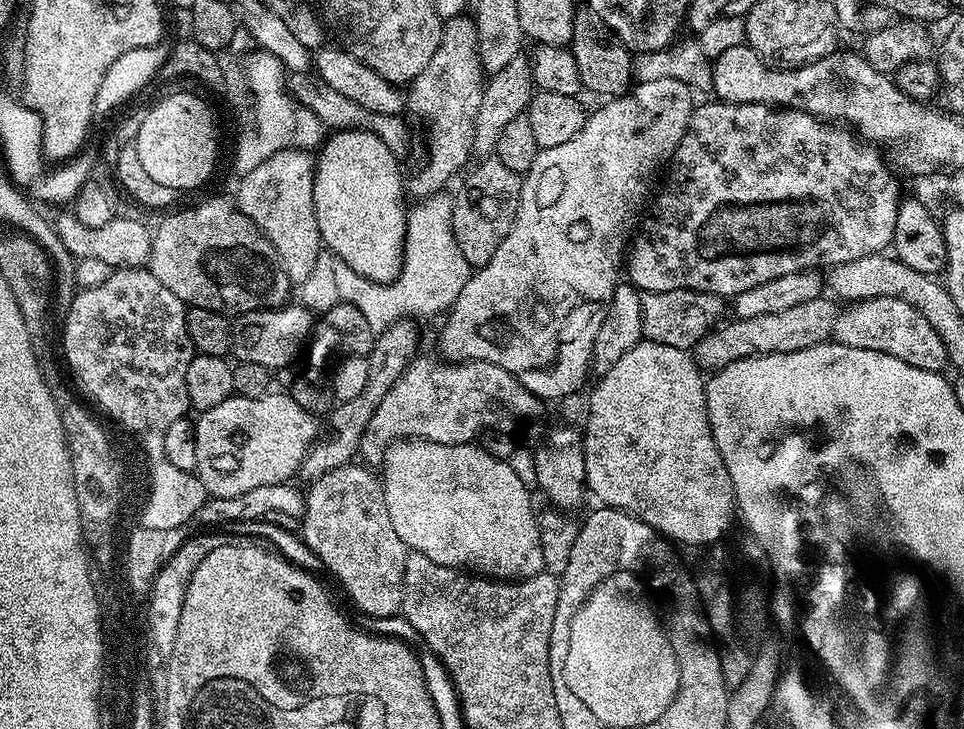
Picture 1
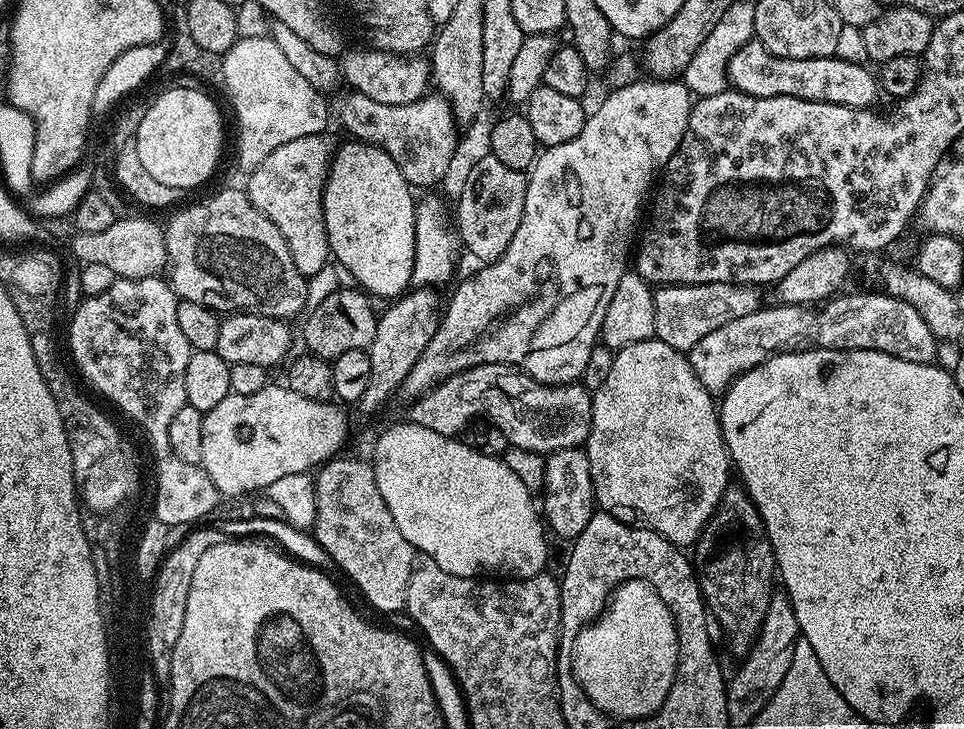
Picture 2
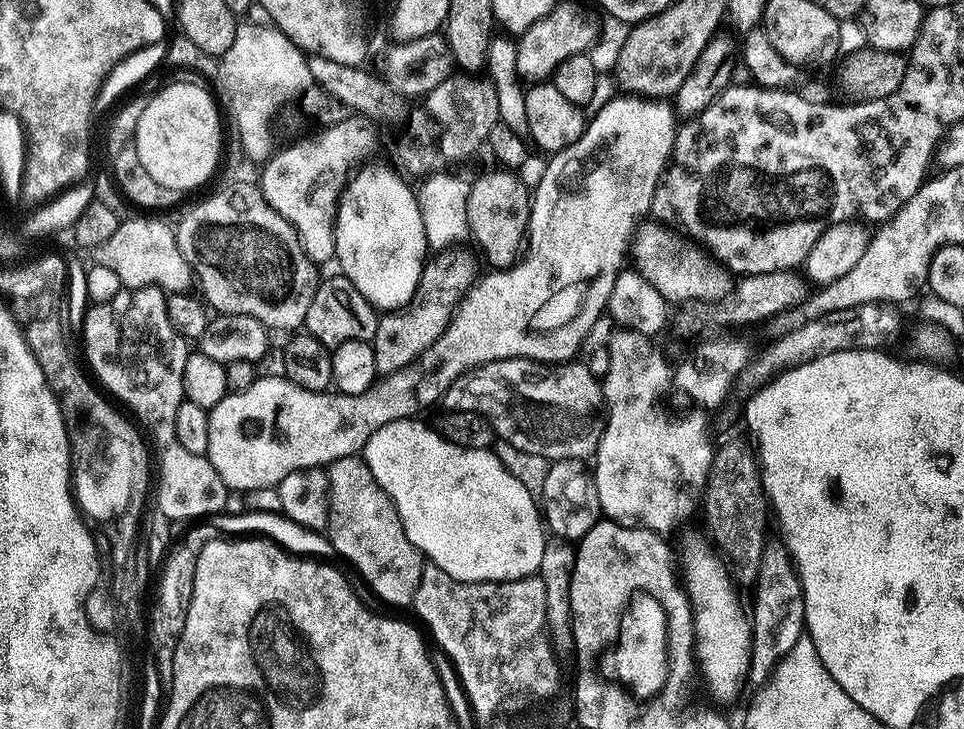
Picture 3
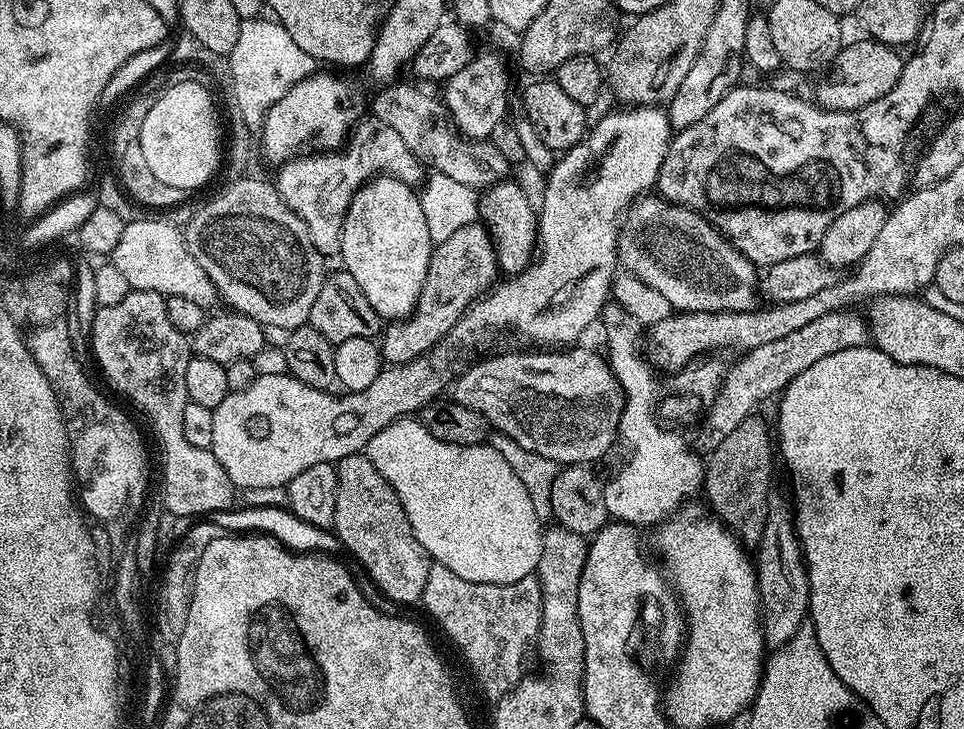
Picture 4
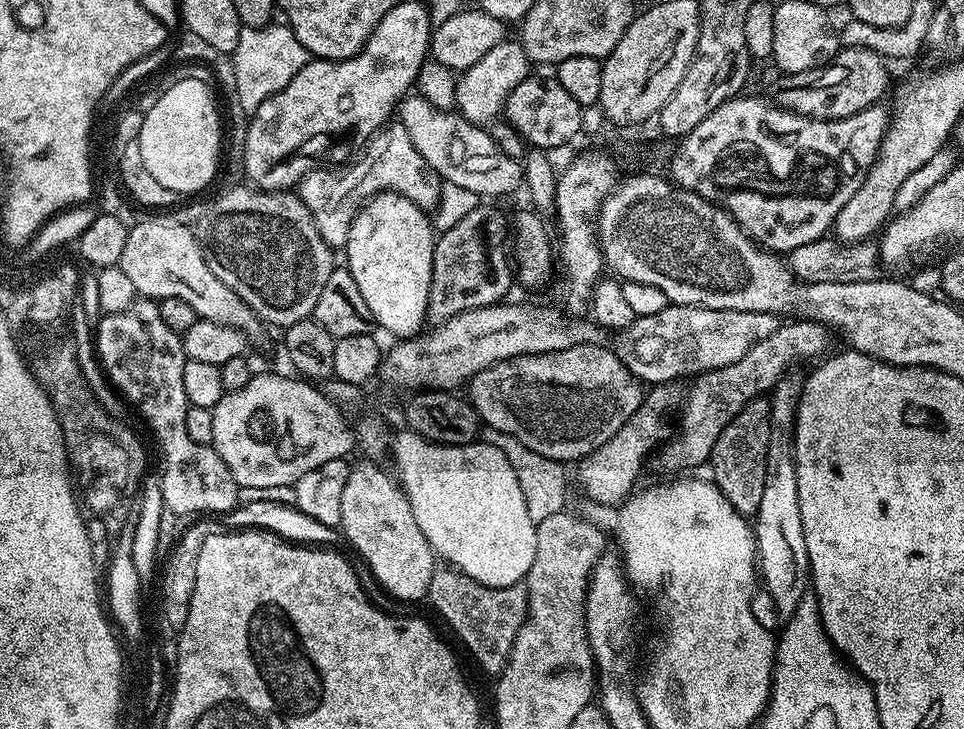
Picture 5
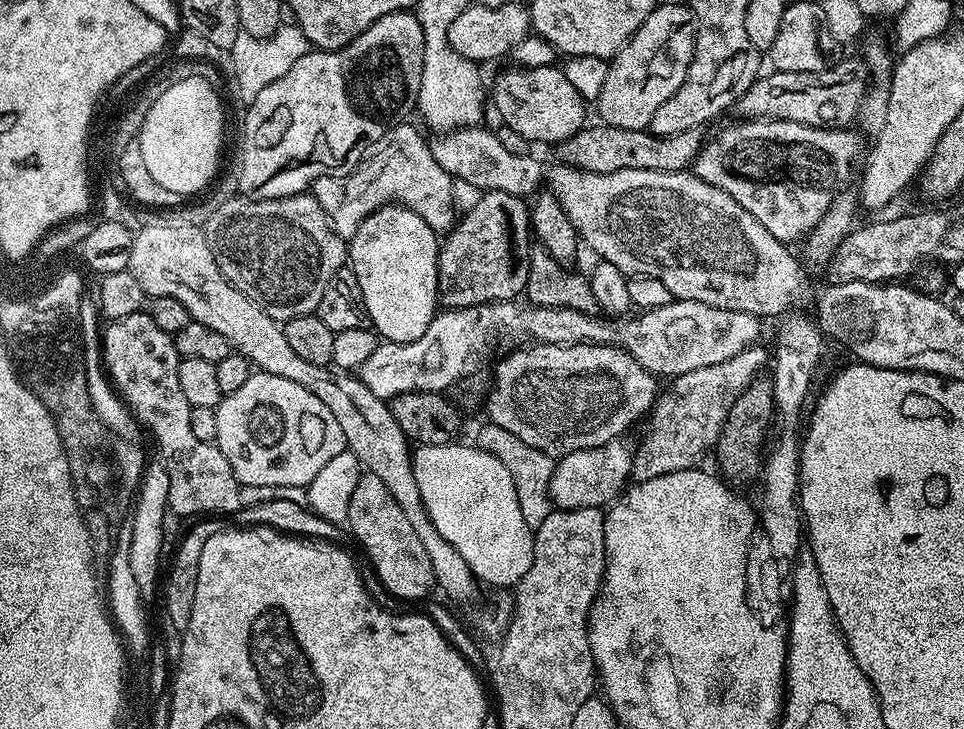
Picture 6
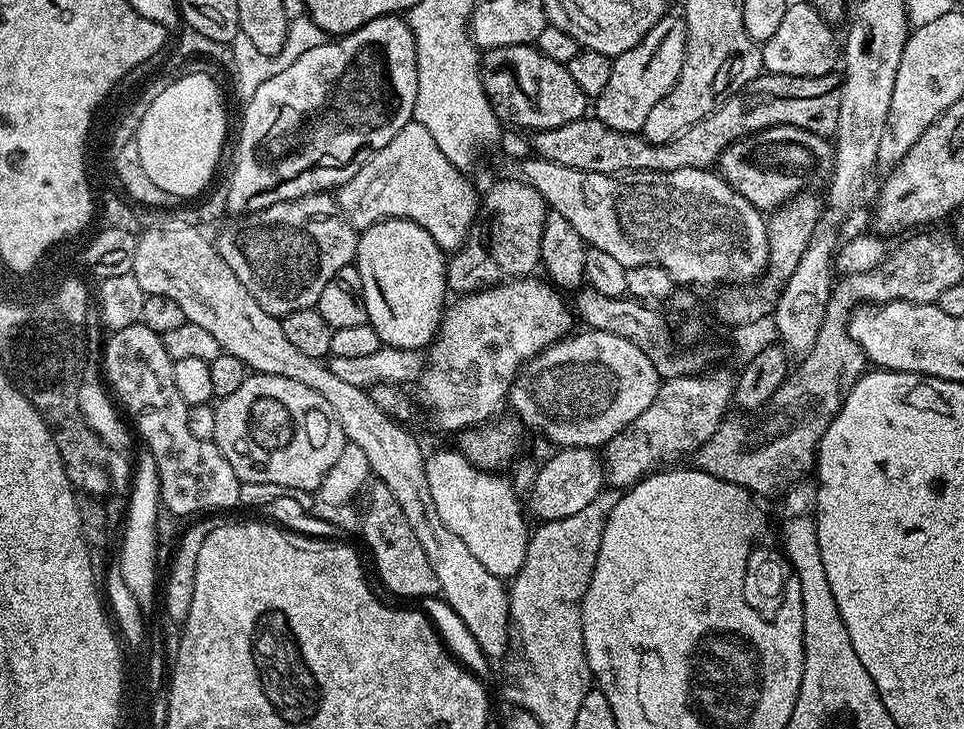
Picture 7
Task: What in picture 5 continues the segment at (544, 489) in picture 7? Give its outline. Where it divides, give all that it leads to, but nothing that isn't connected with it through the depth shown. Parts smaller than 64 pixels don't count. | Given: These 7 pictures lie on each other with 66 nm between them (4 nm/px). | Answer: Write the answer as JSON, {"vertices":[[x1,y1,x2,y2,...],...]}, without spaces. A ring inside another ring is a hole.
{"vertices":[[680,382,651,385,644,393,644,401,638,406,638,410,634,410,634,414,630,414,622,430,618,430,618,434,614,434,610,442,604,442,602,446,598,446,598,450,594,450,588,456,583,456,575,465,576,480,580,483,581,490,594,503,616,506,629,497,633,491,631,488,635,486,636,479,639,478,640,471,644,468,644,459,651,454,652,447,654,447,654,452,657,445,669,435,668,415,671,414,676,399,678,399,678,404,681,397,685,395,684,386]]}

